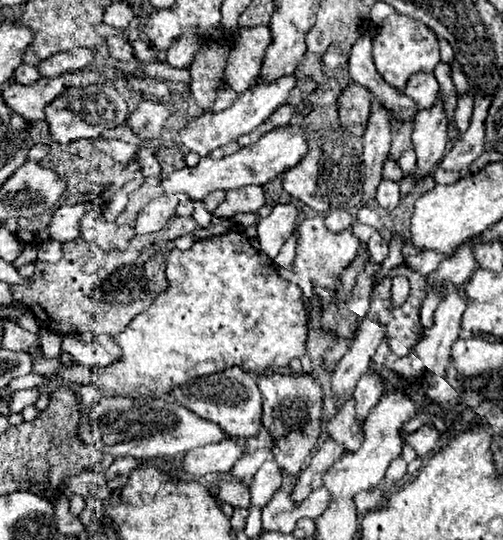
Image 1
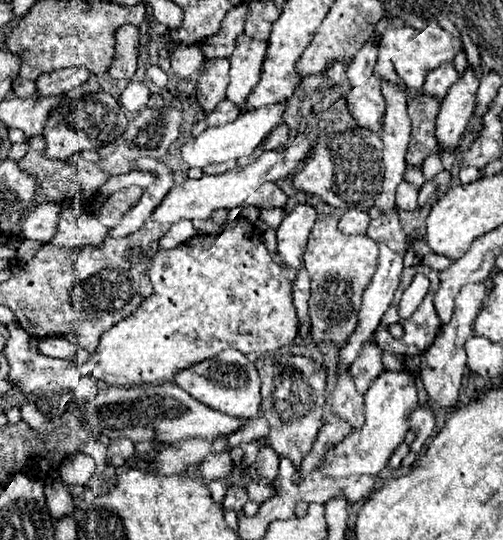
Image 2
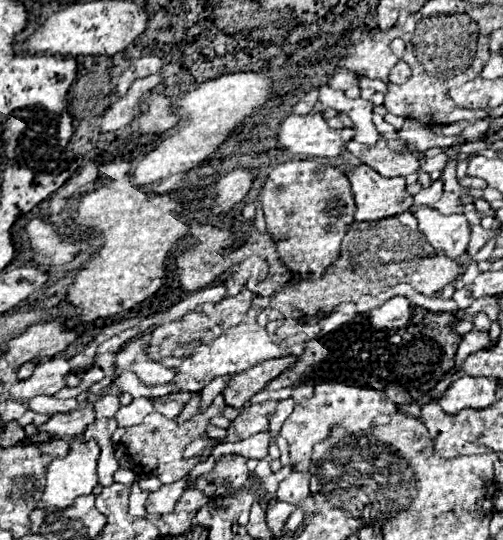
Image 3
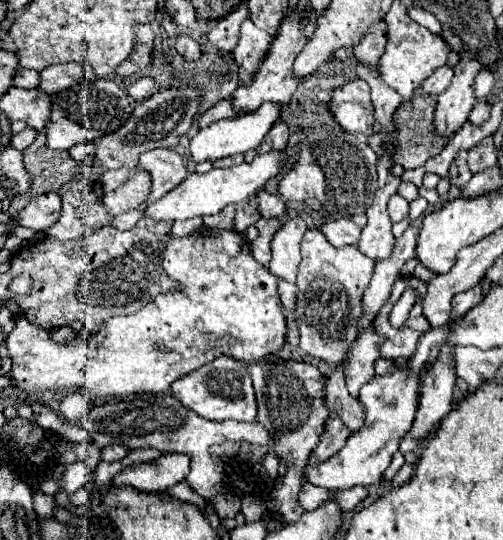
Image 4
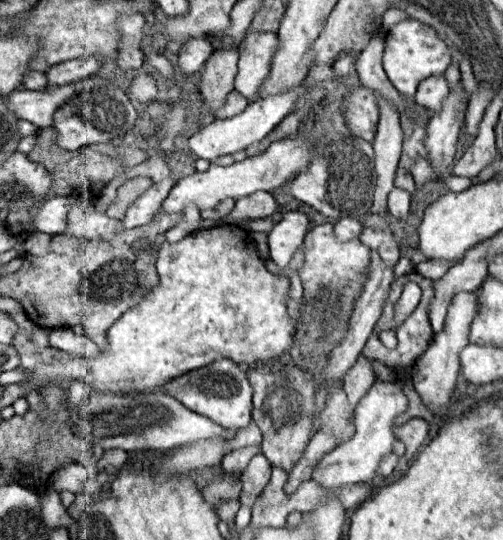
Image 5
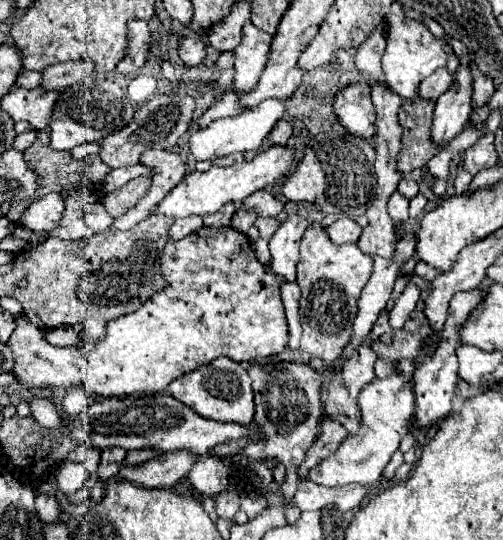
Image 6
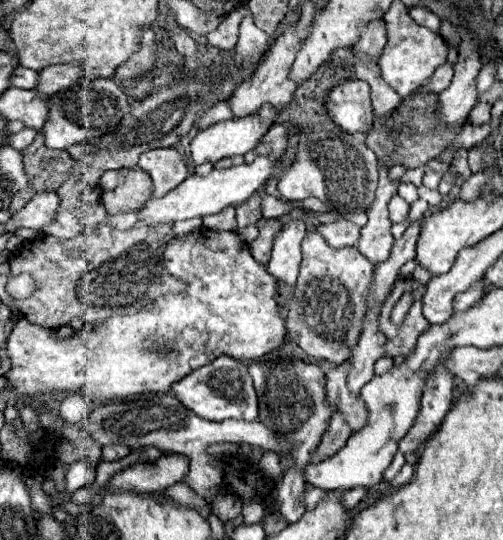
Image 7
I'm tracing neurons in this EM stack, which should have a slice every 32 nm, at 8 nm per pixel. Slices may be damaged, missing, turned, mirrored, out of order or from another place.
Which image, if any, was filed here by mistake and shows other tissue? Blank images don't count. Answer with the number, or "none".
3

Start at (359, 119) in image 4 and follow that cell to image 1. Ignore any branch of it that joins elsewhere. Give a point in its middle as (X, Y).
(355, 103)

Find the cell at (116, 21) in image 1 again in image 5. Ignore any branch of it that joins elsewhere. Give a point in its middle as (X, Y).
(132, 27)

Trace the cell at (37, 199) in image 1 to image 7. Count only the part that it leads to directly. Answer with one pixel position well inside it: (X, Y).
(4, 174)

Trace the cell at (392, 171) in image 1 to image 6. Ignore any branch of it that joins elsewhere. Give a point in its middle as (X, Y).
(408, 188)

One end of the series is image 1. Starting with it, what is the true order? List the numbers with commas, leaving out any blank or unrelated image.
1, 5, 2, 6, 4, 7

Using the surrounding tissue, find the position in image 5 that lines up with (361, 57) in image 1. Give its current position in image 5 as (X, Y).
(371, 63)

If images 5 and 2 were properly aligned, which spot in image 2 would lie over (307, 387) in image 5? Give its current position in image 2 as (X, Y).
(315, 379)

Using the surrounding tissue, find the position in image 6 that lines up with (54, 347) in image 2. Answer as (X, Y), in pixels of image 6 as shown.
(62, 339)

